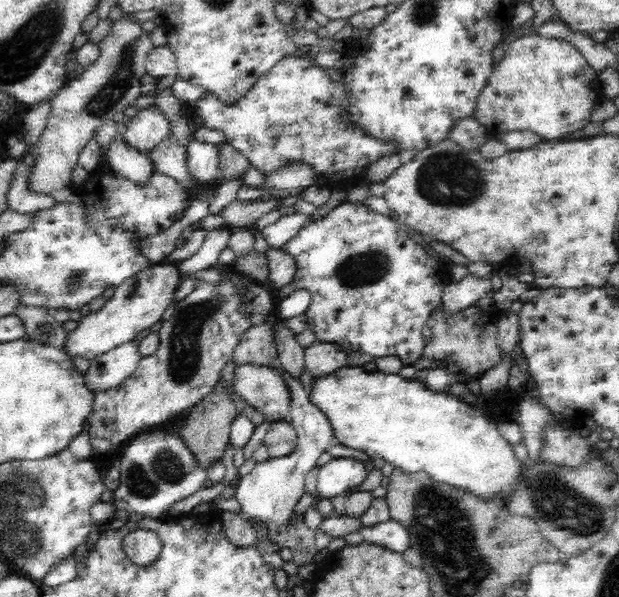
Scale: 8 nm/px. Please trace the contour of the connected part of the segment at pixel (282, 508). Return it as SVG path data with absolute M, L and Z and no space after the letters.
M280 365L273 367L277 374L285 380L289 394L291 394L291 411L289 420L298 432L298 444L293 453L278 458L269 458L266 462L257 462L251 472L238 477L234 482L235 499L240 505L239 514L251 517L257 521L258 526L271 529L289 524L296 517L295 505L299 498L305 494L305 476L311 469L317 468L316 463L319 455L323 455L329 449L329 442L335 439L331 431L331 422L327 421L325 414L311 405L305 387L301 382L293 379L285 373Z

